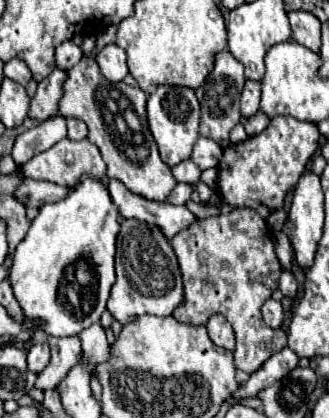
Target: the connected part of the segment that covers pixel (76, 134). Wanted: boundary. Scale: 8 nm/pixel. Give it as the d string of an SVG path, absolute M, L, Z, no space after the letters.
M68 118L68 138L70 140L82 140L82 138L86 138L86 134L88 134L88 128L82 120Z

